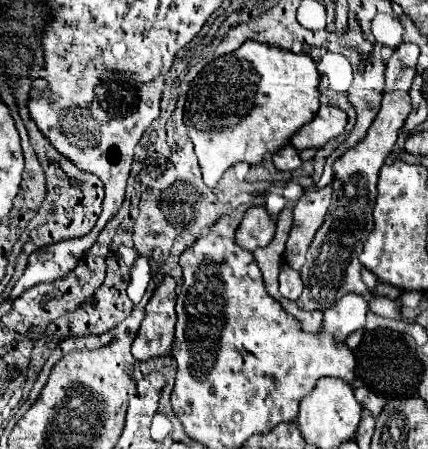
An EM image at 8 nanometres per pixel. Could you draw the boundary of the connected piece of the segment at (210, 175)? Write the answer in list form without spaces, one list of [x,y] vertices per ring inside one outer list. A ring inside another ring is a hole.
[[[246,41],[240,49],[208,63],[190,83],[184,107],[184,123],[194,143],[204,183],[208,187],[214,187],[222,173],[234,163],[246,161],[250,165],[256,165],[264,159],[264,155],[272,155],[282,149],[282,145],[286,145],[302,125],[310,123],[316,117],[316,111],[320,107],[318,83],[320,75],[310,55],[284,51],[278,47],[262,45],[258,41]]]

